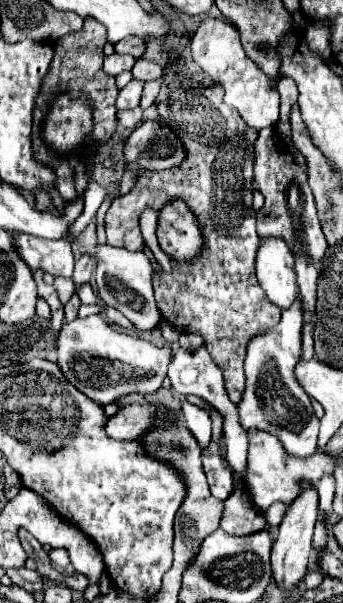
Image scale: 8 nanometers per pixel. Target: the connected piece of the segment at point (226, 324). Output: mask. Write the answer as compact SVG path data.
M220 84L198 88L198 90L178 90L174 96L174 102L160 102L158 112L160 120L168 124L184 142L188 158L182 162L182 166L164 170L164 172L141 171L136 186L112 202L112 206L106 212L106 236L110 246L126 248L132 252L142 250L144 240L138 226L138 216L146 206L152 206L160 210L168 200L182 198L192 212L196 214L202 234L204 234L204 252L194 262L178 264L172 262L172 274L160 274L154 276L154 294L156 304L162 312L162 316L176 326L180 332L200 332L204 336L204 344L214 358L214 362L222 368L224 380L226 380L226 392L234 404L242 400L244 392L244 356L246 346L256 332L264 332L264 328L272 328L280 322L280 308L276 308L268 296L264 296L264 290L260 288L254 272L254 258L260 244L260 236L256 232L256 212L252 208L252 178L254 178L254 142L258 138L258 130L250 130L242 120L240 114L234 108L228 108L222 100L224 88Z

